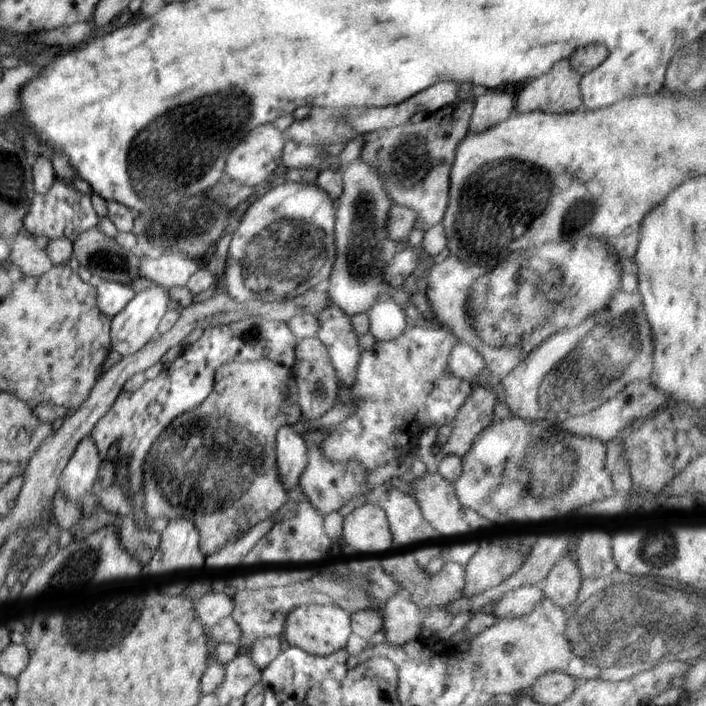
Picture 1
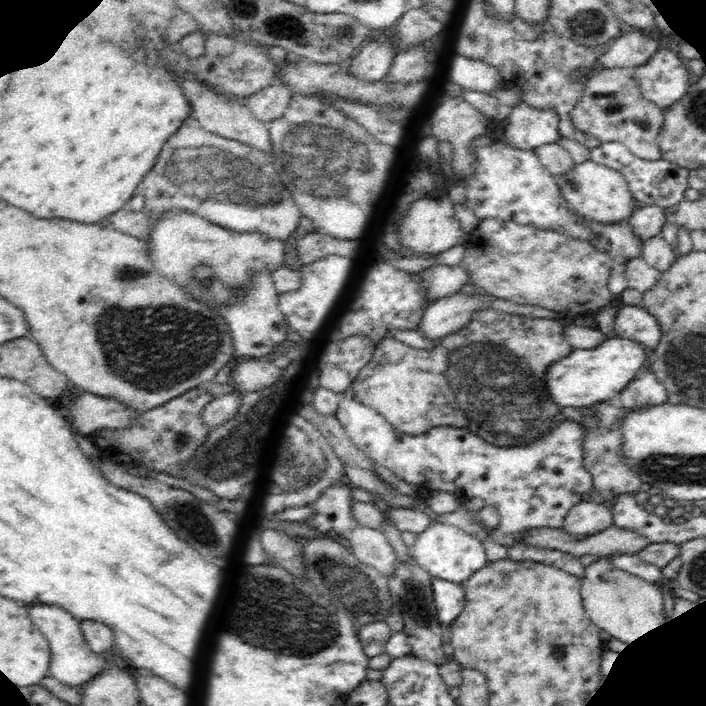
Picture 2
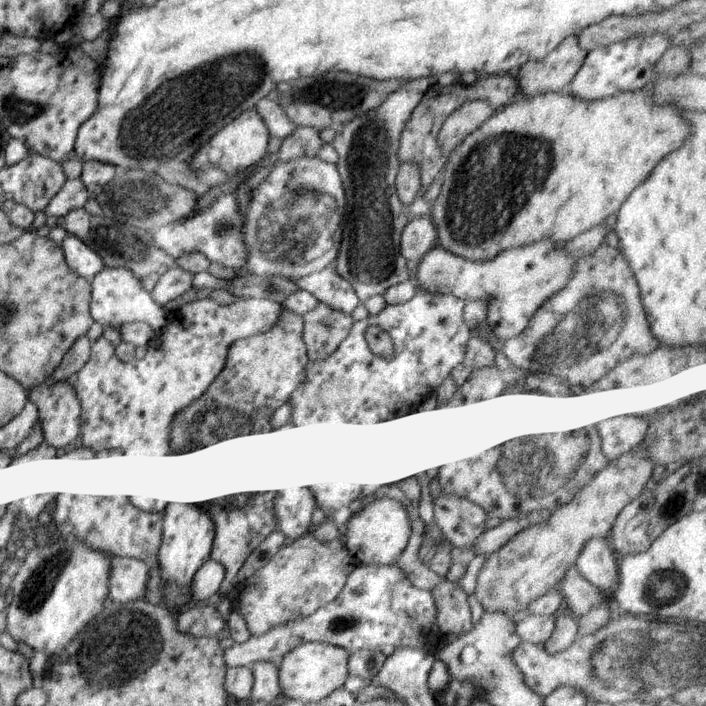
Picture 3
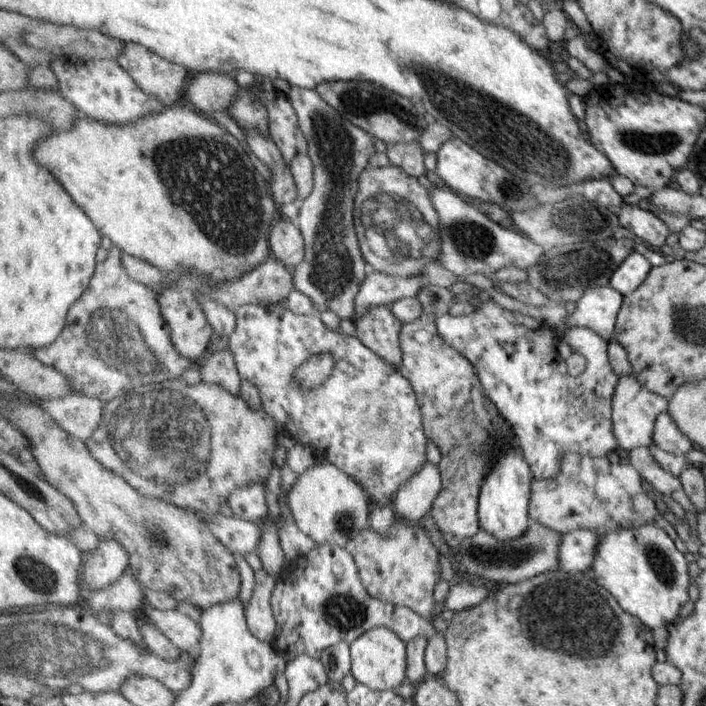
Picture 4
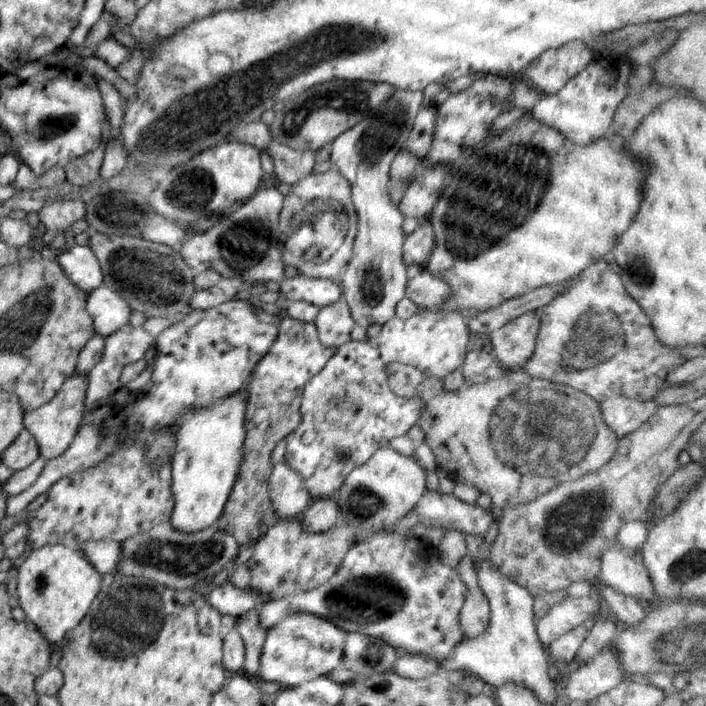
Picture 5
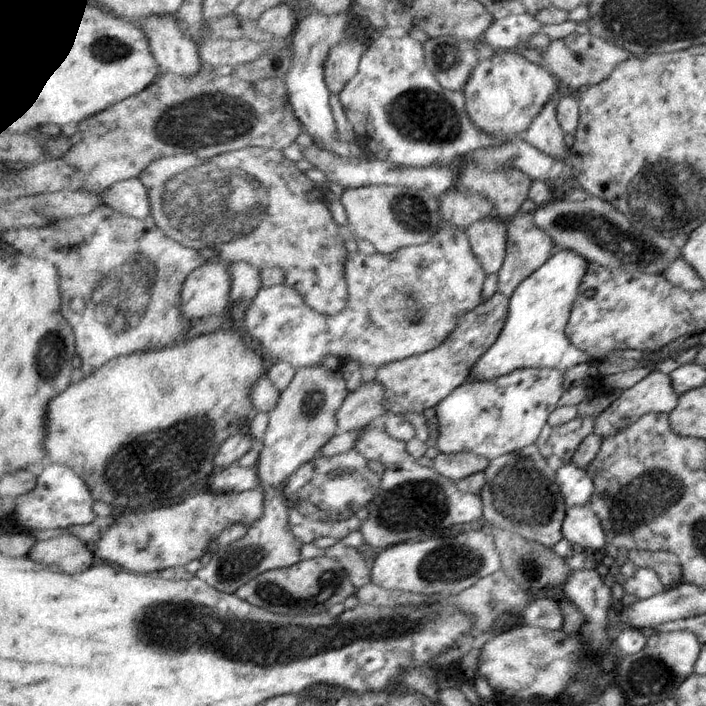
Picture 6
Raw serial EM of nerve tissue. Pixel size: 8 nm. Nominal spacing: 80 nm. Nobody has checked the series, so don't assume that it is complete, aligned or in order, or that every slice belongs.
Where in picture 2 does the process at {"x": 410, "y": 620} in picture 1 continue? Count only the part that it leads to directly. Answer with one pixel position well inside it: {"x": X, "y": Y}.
{"x": 531, "y": 127}

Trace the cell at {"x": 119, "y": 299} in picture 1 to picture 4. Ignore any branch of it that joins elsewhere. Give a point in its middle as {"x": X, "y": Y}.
{"x": 634, "y": 269}

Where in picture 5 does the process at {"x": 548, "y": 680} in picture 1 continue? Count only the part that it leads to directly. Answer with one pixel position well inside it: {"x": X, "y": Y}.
{"x": 605, "y": 673}

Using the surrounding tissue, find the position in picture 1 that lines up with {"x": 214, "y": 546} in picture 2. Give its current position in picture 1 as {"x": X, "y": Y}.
{"x": 313, "y": 116}

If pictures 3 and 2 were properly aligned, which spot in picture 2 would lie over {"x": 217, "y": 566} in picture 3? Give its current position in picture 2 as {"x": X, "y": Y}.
{"x": 573, "y": 341}

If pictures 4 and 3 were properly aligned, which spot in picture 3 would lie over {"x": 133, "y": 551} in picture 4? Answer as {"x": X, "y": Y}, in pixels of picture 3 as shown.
{"x": 575, "y": 561}

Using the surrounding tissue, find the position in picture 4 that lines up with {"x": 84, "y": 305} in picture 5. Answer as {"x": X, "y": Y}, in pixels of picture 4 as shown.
{"x": 629, "y": 302}

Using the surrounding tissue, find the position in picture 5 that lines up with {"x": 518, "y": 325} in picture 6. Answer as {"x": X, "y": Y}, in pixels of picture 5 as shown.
{"x": 230, "y": 437}

